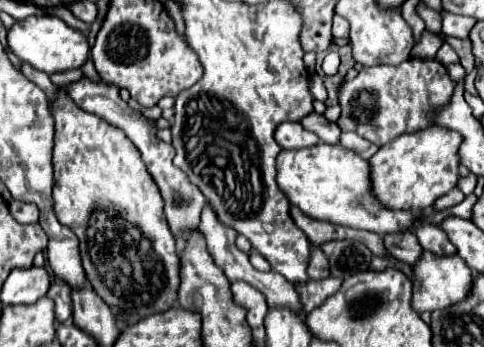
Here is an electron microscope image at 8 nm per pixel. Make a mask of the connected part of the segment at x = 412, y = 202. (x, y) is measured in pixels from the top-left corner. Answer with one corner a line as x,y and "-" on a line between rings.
430,126
412,134
402,134
394,142
382,146
372,158
372,186
374,196
392,210
414,210
422,212
430,208
436,198
456,188
460,174
460,144
462,136
456,130
444,126

